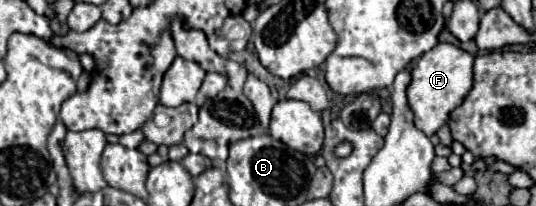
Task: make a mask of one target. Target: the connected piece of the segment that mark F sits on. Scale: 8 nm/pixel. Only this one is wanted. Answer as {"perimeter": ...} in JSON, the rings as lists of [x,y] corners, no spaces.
{"perimeter":[[[440,41],[428,53],[420,55],[420,59],[416,59],[412,69],[412,83],[406,93],[408,93],[408,105],[414,113],[414,123],[428,137],[432,137],[442,125],[448,123],[448,115],[452,113],[452,109],[456,109],[472,89],[474,83],[472,65],[474,65],[474,55],[460,49],[458,45],[444,41]]]}

